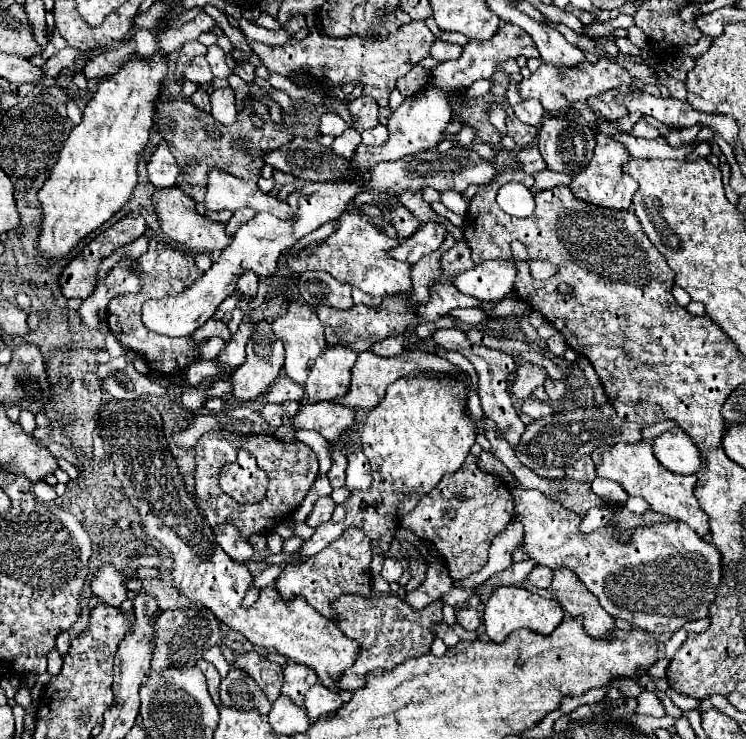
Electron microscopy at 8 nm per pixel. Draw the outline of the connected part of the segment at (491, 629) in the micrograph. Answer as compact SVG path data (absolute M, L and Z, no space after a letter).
M513 585L497 587L491 593L489 601L485 603L485 611L483 611L483 623L485 623L487 637L497 643L501 643L509 633L517 631L519 627L527 627L531 631L549 635L561 621L563 621L563 609L559 607L557 601L545 599L525 587L513 587Z

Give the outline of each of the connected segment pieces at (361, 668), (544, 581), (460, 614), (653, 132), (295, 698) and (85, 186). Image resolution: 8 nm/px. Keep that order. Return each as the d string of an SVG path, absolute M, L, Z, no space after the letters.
M343 595L333 603L333 621L335 625L351 639L359 643L359 655L355 665L343 671L337 679L337 691L349 699L351 693L365 685L365 675L373 669L393 669L395 665L421 657L429 653L431 641L435 639L431 633L431 623L441 621L441 601L433 601L425 609L407 607L403 599L397 595L375 595L375 597L357 597L357 595Z
M535 565L527 579L531 581L531 585L535 585L535 587L539 587L539 589L547 589L547 587L551 585L553 571L551 571L549 567L545 567L545 565Z
M459 609L455 613L455 617L457 617L457 623L461 627L465 627L467 631L475 631L479 627L479 623L481 623L481 617L479 617L477 609Z
M637 121L635 123L635 127L631 129L631 135L635 135L635 137L647 137L647 139L655 139L655 137L659 137L659 129L657 127L653 127L653 125L649 125L647 121Z
M287 663L287 667L283 667L283 675L285 675L285 683L283 683L281 693L301 707L309 687L313 687L319 681L315 671L299 663Z
M163 51L153 53L149 59L131 55L115 75L99 83L99 89L83 109L83 121L73 127L59 153L59 161L39 191L43 205L39 265L67 255L83 237L101 227L129 201L137 185L139 157L149 143L155 103L159 101L167 71L169 61Z

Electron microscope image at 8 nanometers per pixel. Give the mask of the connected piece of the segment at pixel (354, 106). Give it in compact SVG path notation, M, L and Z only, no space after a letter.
M365 95L353 99L349 103L349 111L355 117L359 117L359 121L361 121L361 123L355 125L355 129L363 131L363 129L371 129L371 127L379 125L379 121L377 121L379 119L379 109L381 107L377 107L377 103L373 103L373 99L365 99Z

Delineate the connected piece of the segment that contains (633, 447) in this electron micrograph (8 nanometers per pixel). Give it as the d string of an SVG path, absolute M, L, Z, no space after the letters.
M615 443L615 445L609 445L609 447L597 447L593 453L591 453L591 459L595 463L595 469L597 469L597 475L599 477L605 477L605 479L611 479L611 481L617 481L629 495L637 495L637 497L643 497L649 505L651 505L651 511L657 511L661 515L669 515L671 519L677 519L677 521L685 521L689 527L693 527L699 535L707 535L709 533L709 517L703 513L697 497L693 495L693 487L695 487L695 475L677 475L677 473L671 473L667 471L653 455L653 449L649 443Z

